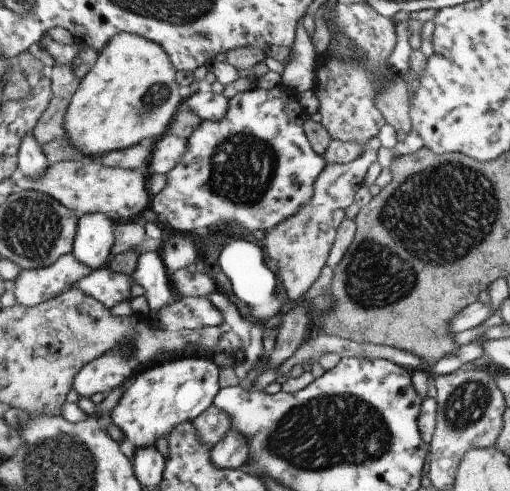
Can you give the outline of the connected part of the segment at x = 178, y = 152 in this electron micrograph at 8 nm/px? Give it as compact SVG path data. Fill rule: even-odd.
M165 133L156 139L150 157L149 174L166 174L180 162L180 157L187 151L188 140L175 134Z

